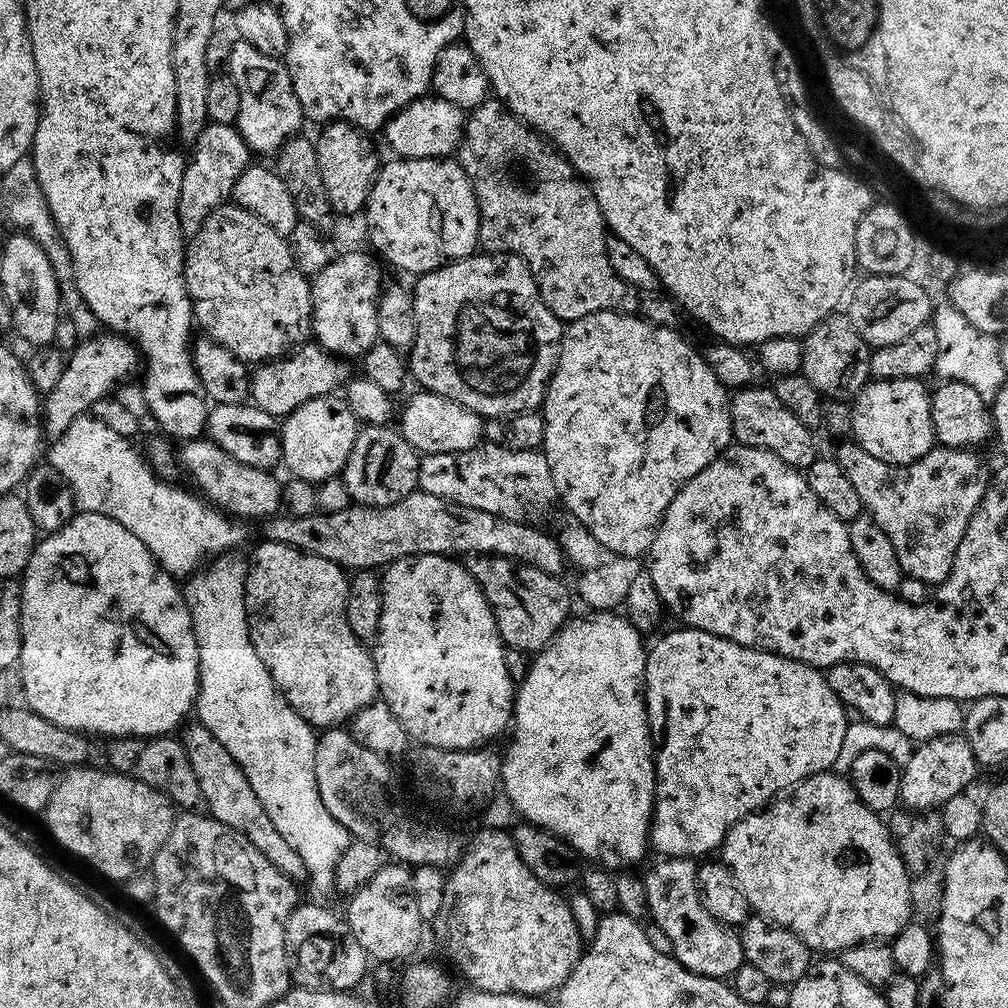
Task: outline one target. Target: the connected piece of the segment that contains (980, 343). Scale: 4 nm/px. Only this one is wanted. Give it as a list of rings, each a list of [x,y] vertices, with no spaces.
[[[950,302],[943,303],[933,307],[930,321],[934,326],[934,334],[938,334],[935,375],[940,375],[941,381],[966,382],[966,386],[972,387],[983,400],[995,400],[998,390],[1002,390],[1006,383],[1006,373],[1002,370],[1000,357],[1000,340],[988,332],[978,330],[978,326],[970,326],[966,314],[962,314],[962,310]]]

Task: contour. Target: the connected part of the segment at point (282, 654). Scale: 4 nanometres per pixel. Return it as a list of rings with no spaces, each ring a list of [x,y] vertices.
[[[264,540],[246,560],[248,573],[244,583],[244,605],[250,630],[250,642],[258,650],[258,658],[266,662],[270,678],[278,690],[298,710],[298,714],[313,729],[323,730],[344,726],[362,706],[377,699],[376,664],[372,660],[369,645],[354,638],[350,622],[346,622],[346,594],[349,577],[339,568],[318,554],[306,554],[294,546],[282,542]]]

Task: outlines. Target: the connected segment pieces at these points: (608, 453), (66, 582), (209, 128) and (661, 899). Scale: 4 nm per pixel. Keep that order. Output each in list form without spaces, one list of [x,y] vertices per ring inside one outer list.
[[[595,312],[571,321],[565,327],[564,337],[560,340],[558,358],[564,356],[564,392],[558,378],[548,381],[548,390],[544,393],[542,415],[544,418],[544,442],[542,451],[550,466],[554,489],[559,496],[559,503],[564,503],[564,512],[573,516],[600,542],[624,556],[643,557],[649,551],[658,534],[658,526],[664,521],[664,511],[670,506],[674,494],[680,492],[680,487],[694,474],[706,470],[714,458],[718,458],[725,448],[733,443],[732,409],[730,407],[730,392],[718,382],[718,378],[706,366],[706,362],[692,349],[676,332],[649,324],[647,320],[636,314],[622,312]]]
[[[77,511],[76,515],[70,518],[70,522],[66,522],[66,526],[62,526],[62,530],[47,533],[37,543],[36,548],[32,551],[30,562],[22,573],[22,646],[20,647],[20,659],[18,661],[18,673],[20,672],[20,688],[24,691],[23,703],[28,708],[48,719],[52,723],[56,723],[60,727],[68,728],[70,731],[87,733],[93,738],[123,738],[133,736],[167,736],[175,733],[189,719],[190,713],[196,707],[196,694],[200,691],[200,667],[198,666],[198,642],[194,638],[194,626],[190,618],[190,610],[188,603],[184,600],[184,593],[181,585],[178,583],[177,577],[172,576],[160,565],[155,557],[152,556],[150,550],[142,544],[141,539],[136,538],[134,534],[126,530],[120,522],[108,518],[104,514]]]
[[[209,122],[198,134],[195,144],[191,145],[192,157],[187,157],[182,186],[178,194],[178,226],[180,235],[190,238],[202,230],[202,222],[210,218],[215,208],[221,208],[231,197],[234,182],[250,167],[250,149],[242,138],[242,134],[230,124],[214,124]]]
[[[670,856],[657,861],[649,872],[643,873],[648,916],[668,939],[671,955],[694,974],[731,978],[746,962],[742,942],[729,925],[710,918],[702,902],[698,902],[697,861],[686,856]]]

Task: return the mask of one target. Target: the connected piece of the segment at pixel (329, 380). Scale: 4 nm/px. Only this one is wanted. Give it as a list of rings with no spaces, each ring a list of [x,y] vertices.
[[[305,342],[292,349],[279,360],[265,362],[250,376],[250,400],[257,408],[266,410],[266,414],[277,418],[289,416],[298,406],[310,402],[319,396],[333,395],[343,389],[350,379],[349,361],[337,358],[321,348],[315,342]]]

